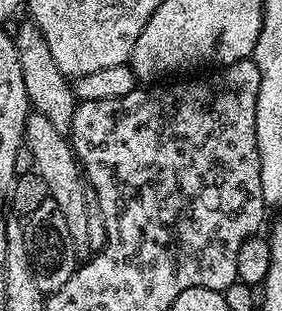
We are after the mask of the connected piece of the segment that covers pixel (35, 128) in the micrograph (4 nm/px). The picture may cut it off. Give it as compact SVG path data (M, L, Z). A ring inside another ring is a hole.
M32 111L29 112L28 121L24 125L24 144L30 147L30 155L36 160L35 173L46 183L50 200L58 203L58 211L62 211L62 219L66 219L66 227L70 231L70 239L76 248L77 262L83 263L93 256L88 245L89 227L86 224L86 193L89 186L82 172L82 166L76 159L72 150L71 140L46 119L46 115Z

